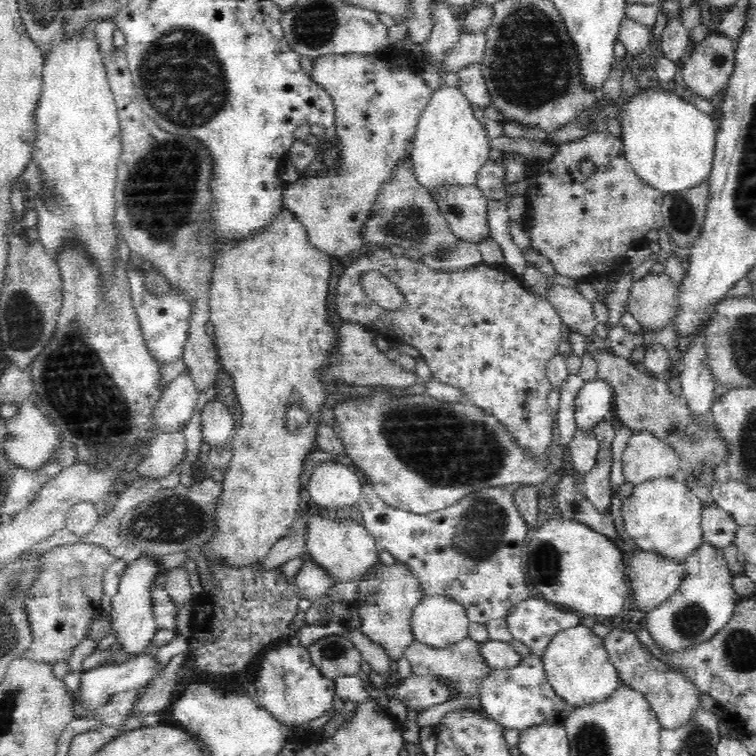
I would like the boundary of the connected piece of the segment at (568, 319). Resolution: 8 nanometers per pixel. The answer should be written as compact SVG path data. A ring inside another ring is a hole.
M552 283L544 292L544 298L555 307L556 312L571 331L582 335L592 335L597 325L594 319L592 303L584 299L575 288Z

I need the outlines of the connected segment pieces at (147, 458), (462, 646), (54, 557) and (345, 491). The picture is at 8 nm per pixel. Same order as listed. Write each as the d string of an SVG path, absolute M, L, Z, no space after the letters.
M182 431L154 438L143 452L140 462L136 464L135 469L139 476L156 480L166 478L174 470L174 466L185 457L185 443Z
M464 636L462 640L456 640L454 644L446 646L434 646L414 639L406 646L403 656L409 661L411 672L414 674L433 672L447 676L455 682L460 682L459 698L467 698L479 696L479 684L493 670L487 658L482 654L482 643L468 636Z
M88 543L57 546L45 554L45 567L25 602L33 634L25 656L52 663L68 659L72 648L87 638L89 623L100 612L104 570L114 560L107 548Z
M335 460L316 462L305 486L316 504L334 509L356 504L362 487L358 475Z

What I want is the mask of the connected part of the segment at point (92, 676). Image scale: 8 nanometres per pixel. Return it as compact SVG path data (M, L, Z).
M140 653L134 659L114 665L100 665L81 675L81 704L92 711L116 692L142 690L157 674L159 655Z

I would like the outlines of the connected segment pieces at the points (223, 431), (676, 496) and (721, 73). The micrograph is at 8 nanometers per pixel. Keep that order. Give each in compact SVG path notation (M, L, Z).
M215 398L204 404L200 412L202 429L199 434L204 435L204 443L208 445L222 445L229 442L233 429L233 419L220 400Z
M675 474L654 476L634 484L632 494L623 500L621 513L626 534L639 549L658 552L682 563L686 552L695 548L704 537L700 526L700 506L700 499L683 478Z
M710 30L706 37L695 45L689 60L683 63L683 80L691 92L704 94L712 100L720 88L727 86L734 68L735 49L732 39L726 34Z

